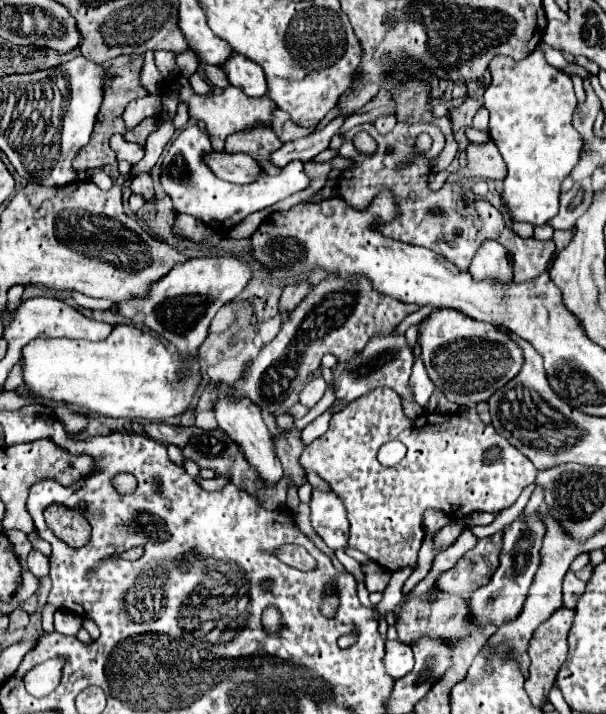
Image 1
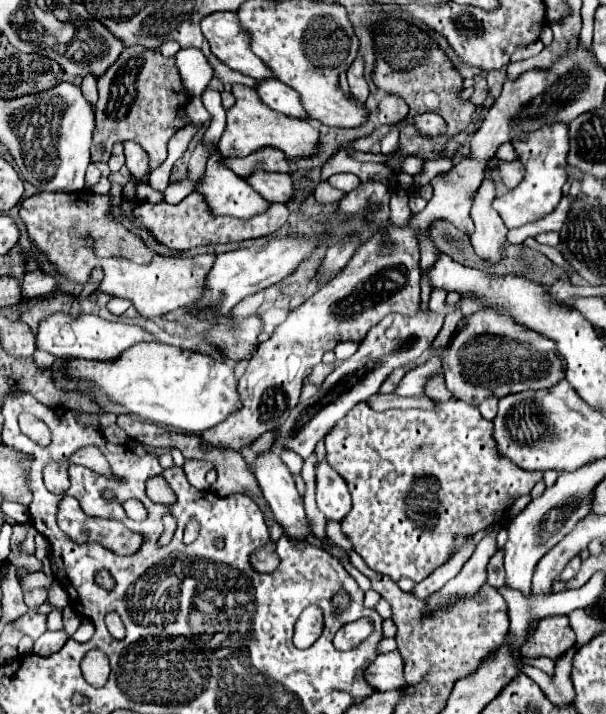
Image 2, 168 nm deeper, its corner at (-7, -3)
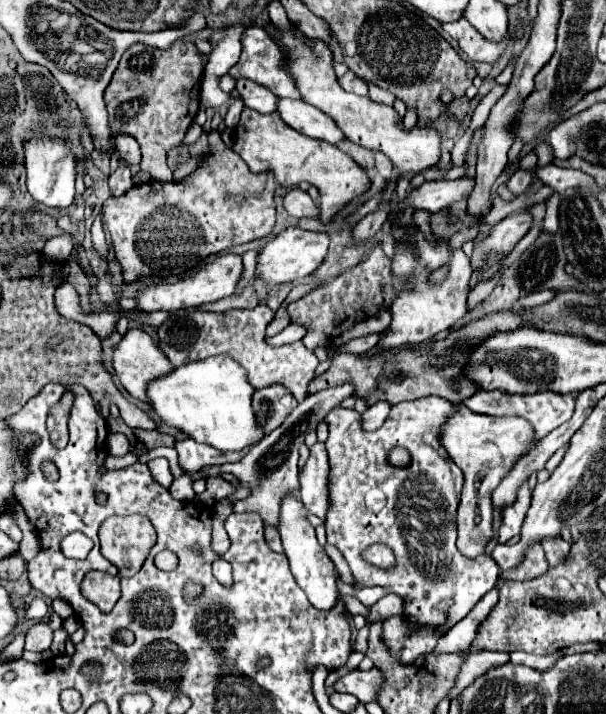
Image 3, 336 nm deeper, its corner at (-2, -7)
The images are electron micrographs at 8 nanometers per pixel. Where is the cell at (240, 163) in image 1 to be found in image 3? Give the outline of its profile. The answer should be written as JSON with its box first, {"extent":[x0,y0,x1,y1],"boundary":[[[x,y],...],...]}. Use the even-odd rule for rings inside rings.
{"extent":[284,189,320,219],"boundary":[[[292,189],[284,197],[284,207],[296,219],[302,219],[302,217],[316,219],[316,217],[320,217],[320,207],[312,201],[312,197],[306,191],[300,191],[300,189]]]}

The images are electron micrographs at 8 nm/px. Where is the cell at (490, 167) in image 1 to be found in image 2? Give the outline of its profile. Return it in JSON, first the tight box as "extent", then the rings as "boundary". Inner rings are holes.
{"extent":[499,161,523,189],"boundary":[[[499,161],[499,177],[505,183],[505,187],[513,189],[523,179],[523,165],[517,161]]]}

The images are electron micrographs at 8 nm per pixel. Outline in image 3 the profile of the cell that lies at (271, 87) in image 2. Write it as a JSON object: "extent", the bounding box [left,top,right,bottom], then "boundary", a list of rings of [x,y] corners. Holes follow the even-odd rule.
{"extent":[278,99,346,143],"boundary":[[[280,99],[278,113],[286,123],[290,123],[292,129],[326,141],[326,143],[340,143],[346,139],[346,135],[340,131],[340,127],[334,123],[332,117],[322,113],[318,107],[306,103],[306,101],[292,101],[292,99]]]}

